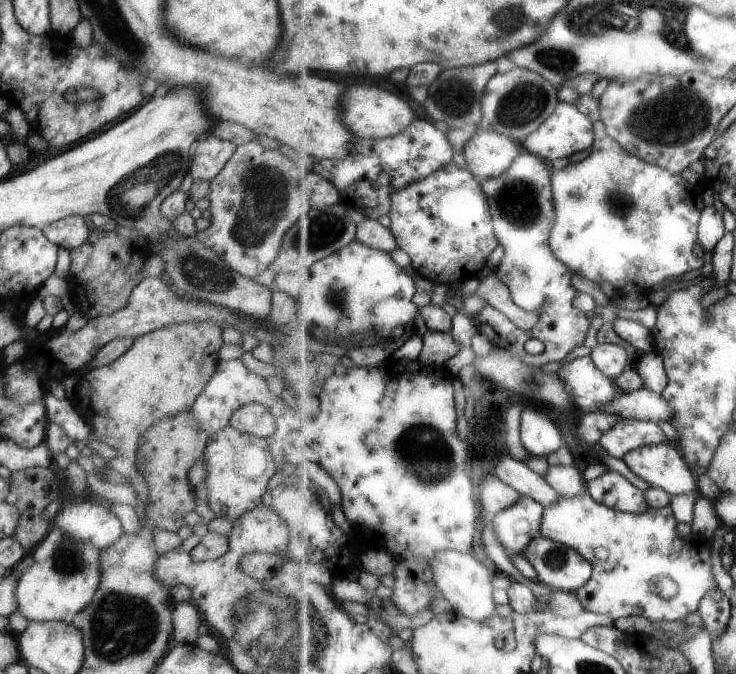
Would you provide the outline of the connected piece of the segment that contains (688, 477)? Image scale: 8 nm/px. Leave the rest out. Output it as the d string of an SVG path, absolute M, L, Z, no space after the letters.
M674 441L642 446L629 452L624 460L654 488L664 489L673 496L700 492L699 478Z

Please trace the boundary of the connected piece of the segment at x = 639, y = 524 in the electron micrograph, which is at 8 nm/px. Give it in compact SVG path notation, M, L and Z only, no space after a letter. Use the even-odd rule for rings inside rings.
M589 492L578 496L560 496L552 506L546 508L542 534L556 542L576 548L594 564L592 580L580 588L577 594L588 611L610 615L614 620L625 616L644 616L654 622L664 620L683 620L686 616L699 612L700 602L706 594L720 588L714 574L714 539L695 536L685 537L678 532L679 520L672 505L666 508L651 508L646 514L634 514L623 510L614 510L605 504L596 502ZM672 578L678 584L678 592L672 598L664 598L658 592L658 582Z

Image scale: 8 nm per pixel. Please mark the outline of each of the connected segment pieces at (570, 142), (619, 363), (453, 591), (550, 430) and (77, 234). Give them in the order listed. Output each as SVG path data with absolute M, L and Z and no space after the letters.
M560 102L554 114L522 144L526 150L545 158L549 163L562 158L570 159L583 150L593 148L596 140L595 123L578 105Z
M614 343L598 344L596 348L592 349L591 355L594 358L594 362L608 376L615 379L631 364L635 365L635 361L638 358L638 355L635 355L634 359L632 359L628 348Z
M444 550L444 556L442 552L436 556L436 560L428 560L423 565L431 567L432 574L436 579L437 587L440 588L440 592L444 594L448 599L455 611L472 618L472 620L478 620L478 622L486 622L490 618L494 618L498 614L498 606L496 602L496 590L494 586L494 577L496 573L490 571L490 568L486 564L482 564L476 556L463 552L450 552L450 550Z
M526 408L521 440L532 456L547 458L550 454L558 452L566 444L562 432L564 430L558 428L558 424L548 414L536 408Z
M82 215L67 216L40 228L50 242L69 251L82 246L90 236L88 224Z

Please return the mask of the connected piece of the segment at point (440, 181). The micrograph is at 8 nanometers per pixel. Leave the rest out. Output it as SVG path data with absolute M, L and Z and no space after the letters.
M455 163L448 164L444 170L424 180L416 180L408 188L396 192L394 210L390 217L394 236L400 248L411 257L417 272L441 287L450 287L462 278L475 278L480 270L488 266L490 254L501 244L484 185L471 170L467 167L462 169Z

